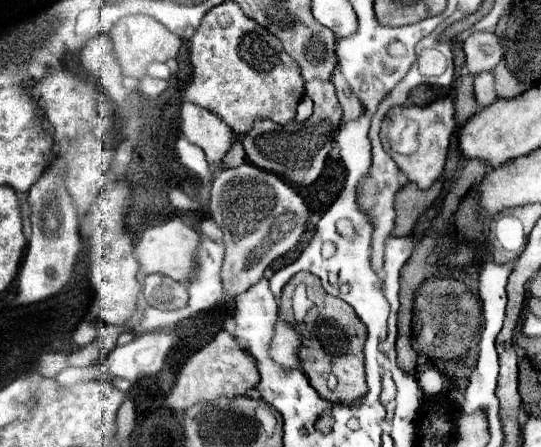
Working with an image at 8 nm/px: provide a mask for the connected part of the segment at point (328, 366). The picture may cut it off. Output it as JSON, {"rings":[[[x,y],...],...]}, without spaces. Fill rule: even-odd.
{"rings":[[[296,273],[282,289],[282,297],[280,297],[280,305],[278,305],[278,313],[282,317],[282,321],[290,321],[292,323],[292,293],[296,289],[298,283],[306,283],[308,293],[312,293],[312,301],[314,301],[314,309],[308,311],[306,319],[298,325],[294,325],[294,329],[300,335],[300,345],[306,349],[300,349],[300,361],[302,361],[302,371],[306,373],[310,385],[318,391],[320,397],[324,399],[332,399],[332,401],[344,401],[344,403],[352,403],[358,397],[362,397],[366,393],[366,377],[364,377],[364,337],[366,337],[366,325],[356,317],[354,309],[350,305],[346,305],[344,301],[328,295],[322,287],[320,287],[320,279],[314,277],[312,273]],[[334,373],[338,379],[338,385],[334,389],[328,389],[326,381],[328,375]]]}

